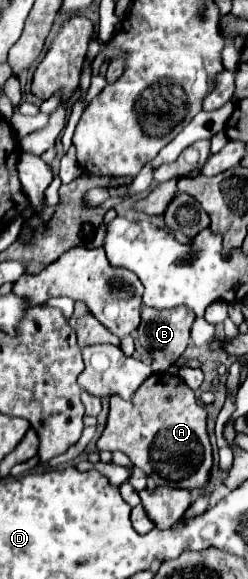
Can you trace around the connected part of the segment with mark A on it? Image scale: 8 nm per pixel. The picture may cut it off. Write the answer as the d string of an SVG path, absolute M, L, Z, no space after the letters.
M161 374L141 384L131 400L121 400L119 394L109 398L111 410L107 426L97 440L97 450L119 450L129 456L131 464L143 470L157 486L179 486L195 490L207 484L213 466L211 444L205 428L205 406L195 398L195 392L179 378L161 380Z

